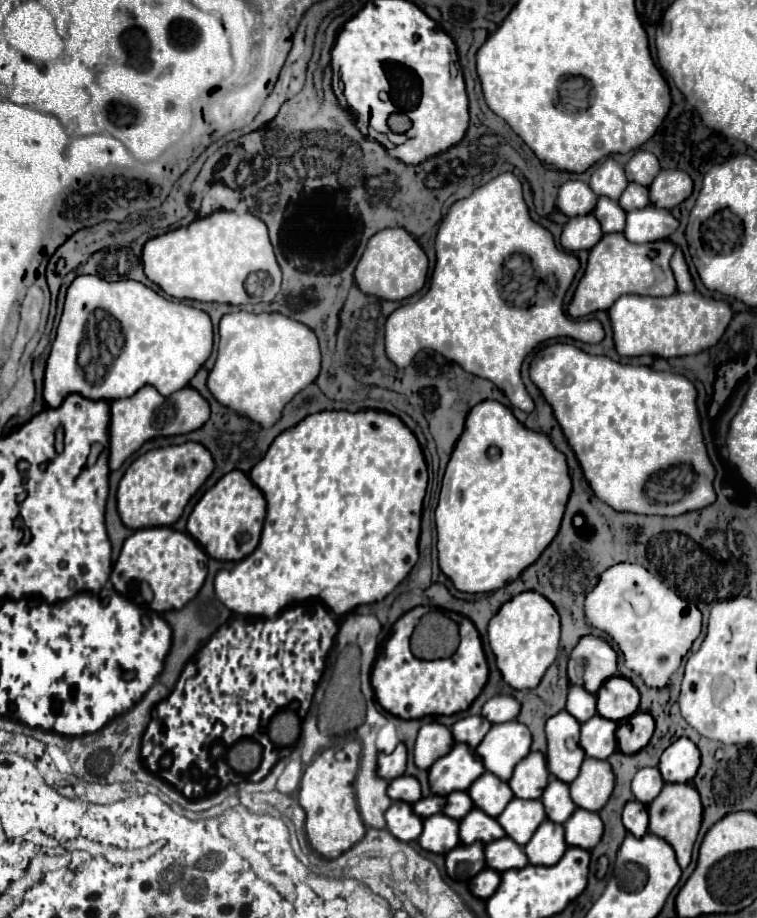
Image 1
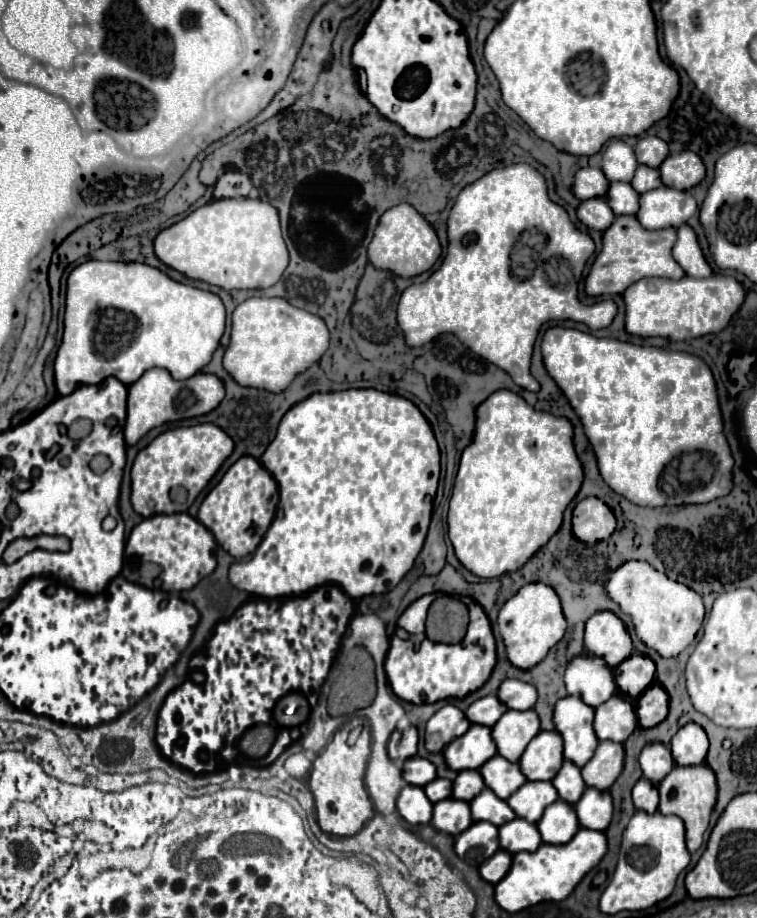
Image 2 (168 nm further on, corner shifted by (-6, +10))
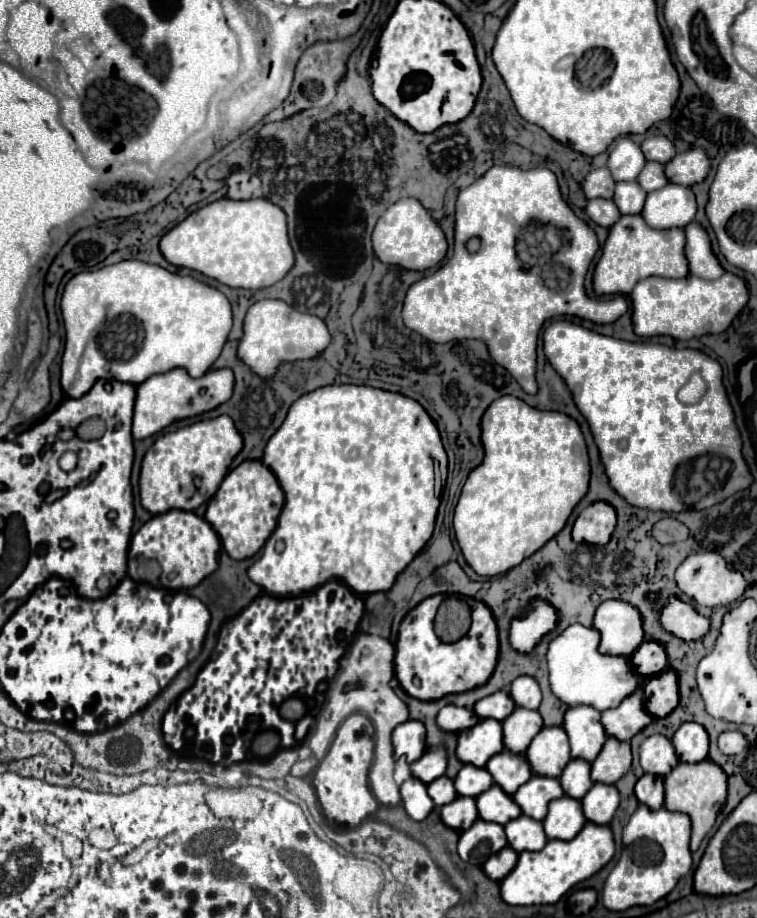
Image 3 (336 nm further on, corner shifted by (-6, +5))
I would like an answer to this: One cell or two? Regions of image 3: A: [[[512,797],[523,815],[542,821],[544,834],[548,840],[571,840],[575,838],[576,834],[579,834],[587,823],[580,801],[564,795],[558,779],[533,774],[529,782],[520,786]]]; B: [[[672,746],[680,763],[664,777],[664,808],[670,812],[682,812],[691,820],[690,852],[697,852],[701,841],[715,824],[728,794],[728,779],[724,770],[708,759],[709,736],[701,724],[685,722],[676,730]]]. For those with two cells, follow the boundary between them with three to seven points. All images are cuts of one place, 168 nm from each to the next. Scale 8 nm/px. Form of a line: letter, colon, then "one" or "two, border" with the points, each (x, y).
A: two, border (563, 795), (556, 797), (549, 803), (547, 813), (542, 820)
B: two, border (707, 759), (695, 762), (680, 762)

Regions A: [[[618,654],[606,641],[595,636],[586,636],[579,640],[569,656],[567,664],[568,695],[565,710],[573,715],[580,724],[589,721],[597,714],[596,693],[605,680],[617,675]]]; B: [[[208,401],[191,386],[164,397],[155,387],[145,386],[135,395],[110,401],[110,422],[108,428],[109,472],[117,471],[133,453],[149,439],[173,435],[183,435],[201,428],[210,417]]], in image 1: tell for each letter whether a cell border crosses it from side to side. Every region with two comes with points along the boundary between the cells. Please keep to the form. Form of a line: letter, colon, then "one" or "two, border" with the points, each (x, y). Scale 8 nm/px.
A: two, border (569, 685), (582, 686), (595, 695)
B: one

